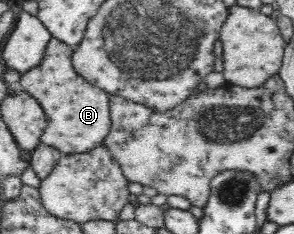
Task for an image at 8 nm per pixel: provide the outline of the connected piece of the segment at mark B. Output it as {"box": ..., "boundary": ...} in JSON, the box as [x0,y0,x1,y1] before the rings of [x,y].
{"box":[19,38,109,156],"boundary":[[[51,38],[45,48],[41,64],[30,68],[19,78],[19,88],[37,99],[47,114],[47,130],[43,131],[40,142],[60,150],[63,156],[85,154],[101,146],[109,134],[109,98],[101,88],[87,84],[75,72],[72,65],[74,47]]]}

